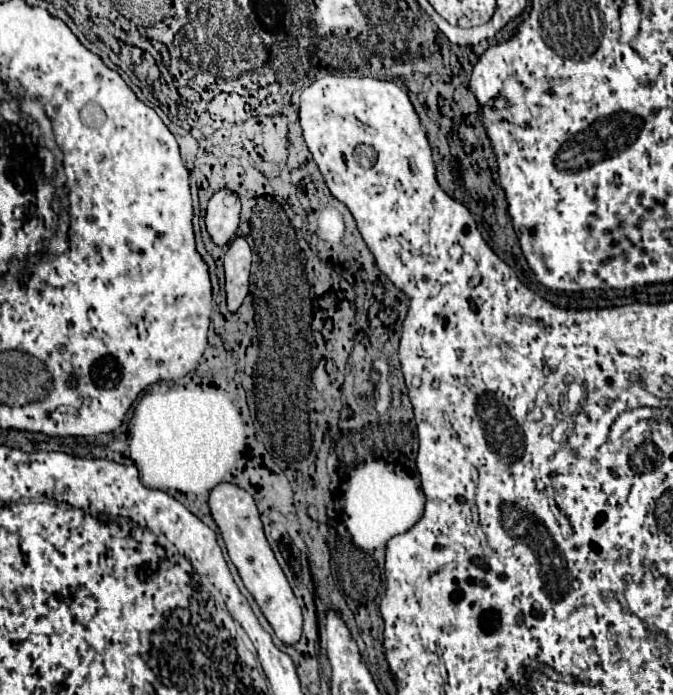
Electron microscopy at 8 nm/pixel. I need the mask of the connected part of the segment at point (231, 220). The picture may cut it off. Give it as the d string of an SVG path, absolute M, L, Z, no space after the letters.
M218 189L210 201L206 211L206 229L216 245L228 243L238 229L240 217L240 199L230 189Z

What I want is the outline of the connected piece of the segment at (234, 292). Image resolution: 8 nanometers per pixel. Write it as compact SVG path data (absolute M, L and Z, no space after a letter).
M236 237L224 257L226 297L230 311L236 311L249 293L250 263L250 245L244 237Z

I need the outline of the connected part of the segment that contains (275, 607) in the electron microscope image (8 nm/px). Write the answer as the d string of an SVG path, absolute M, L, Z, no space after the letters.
M218 483L208 497L208 507L214 523L218 525L226 543L230 561L236 565L244 587L250 591L254 601L260 605L264 617L272 625L276 637L284 645L296 645L302 635L302 609L282 573L262 529L262 521L252 495L234 483Z

